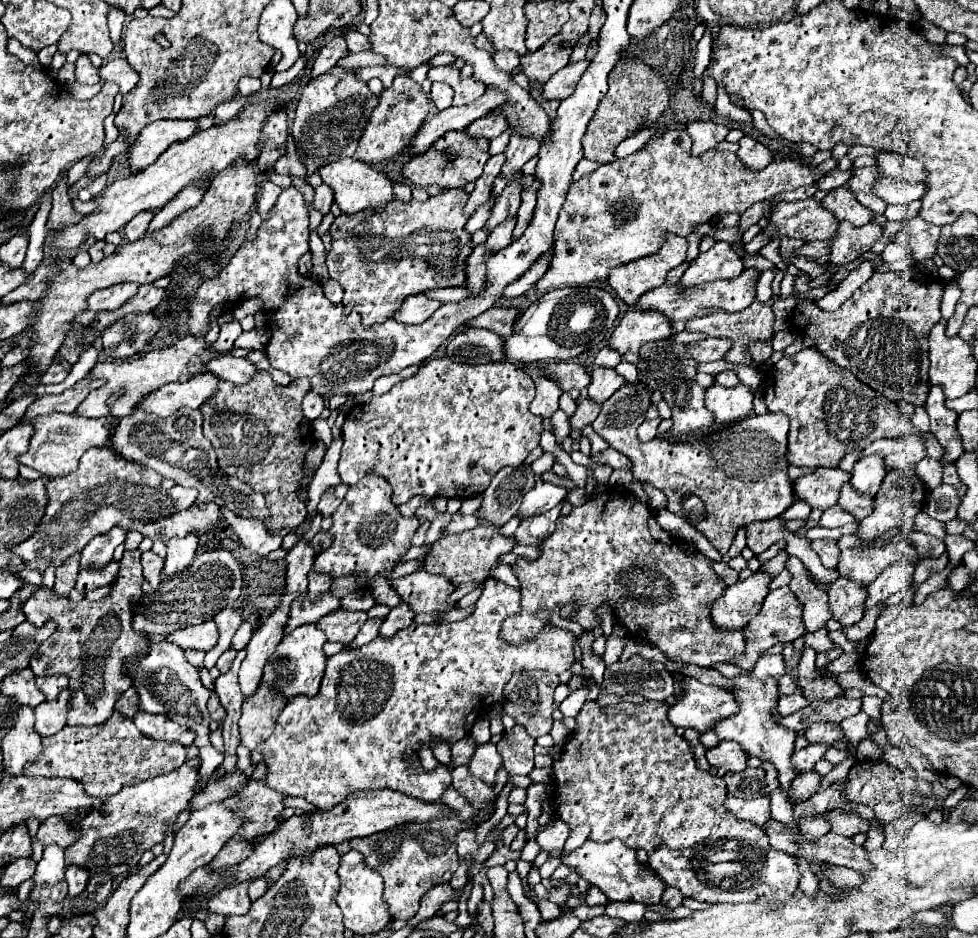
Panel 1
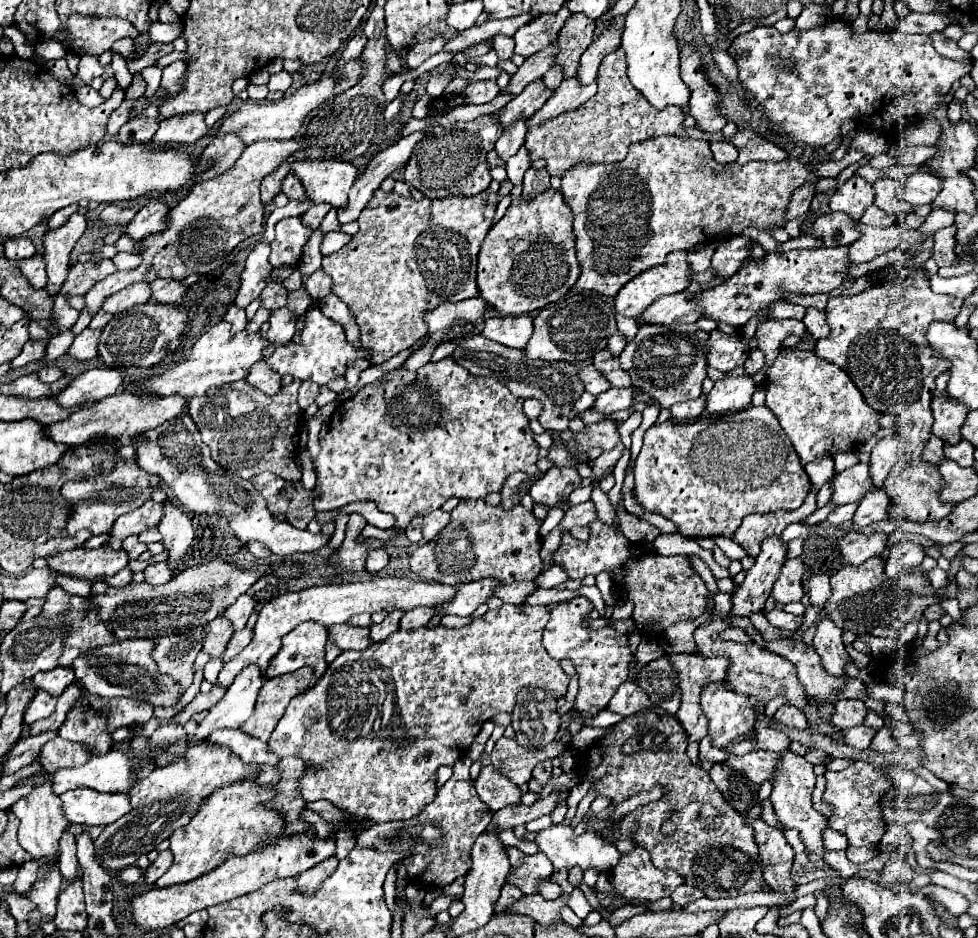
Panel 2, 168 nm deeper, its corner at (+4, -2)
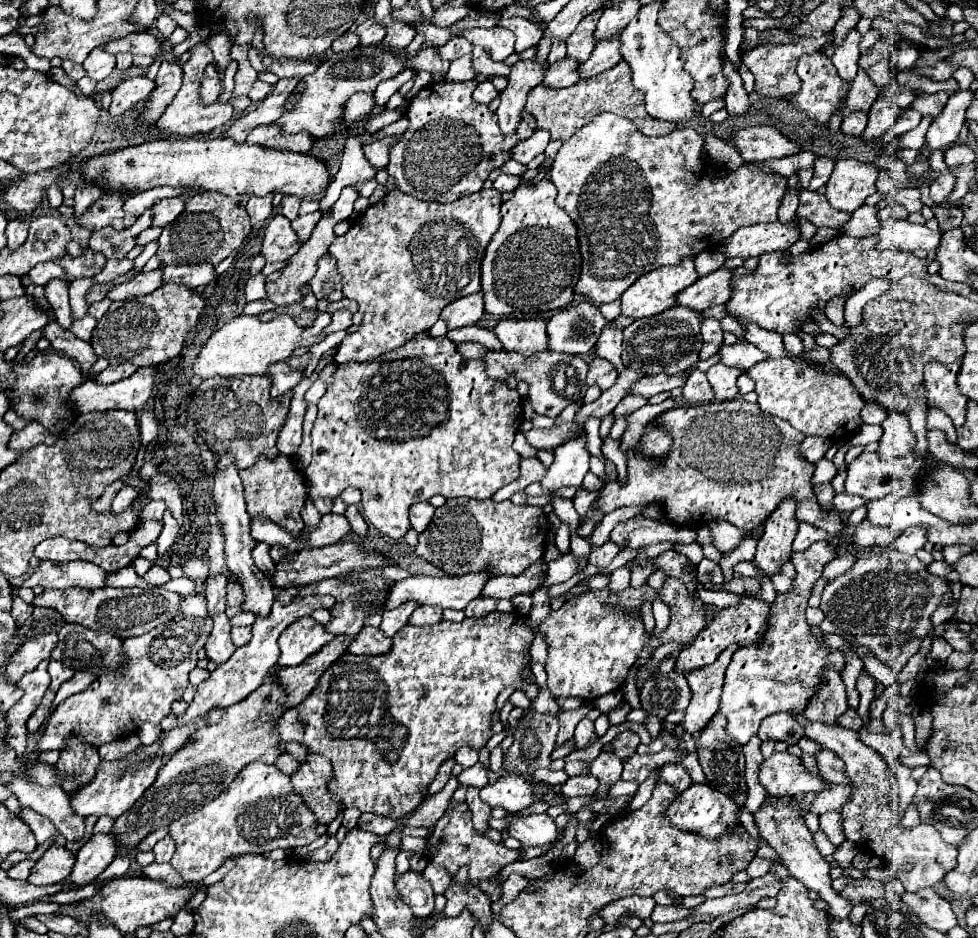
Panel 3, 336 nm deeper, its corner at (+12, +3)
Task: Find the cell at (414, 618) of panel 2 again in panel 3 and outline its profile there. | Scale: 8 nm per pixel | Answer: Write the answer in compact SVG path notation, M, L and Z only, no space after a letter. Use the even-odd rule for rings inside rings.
M420 605L420 609L416 609L408 621L412 625L434 625L440 619L442 619L442 609L436 609L430 605Z

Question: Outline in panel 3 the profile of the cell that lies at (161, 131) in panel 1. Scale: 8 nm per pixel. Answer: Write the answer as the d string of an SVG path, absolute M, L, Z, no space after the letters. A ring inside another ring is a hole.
M202 41L202 43L198 43L198 45L192 45L192 47L188 49L188 53L190 53L190 59L182 65L182 69L184 69L182 89L180 89L180 93L176 95L176 99L172 101L172 105L166 107L166 111L162 113L162 117L160 117L158 123L156 123L156 127L158 127L160 131L166 131L166 133L170 133L170 135L180 135L180 137L194 137L194 135L210 133L212 129L222 127L224 123L228 123L230 117L232 117L232 113L234 113L234 109L232 109L230 103L224 103L224 105L222 105L222 103L216 101L216 103L212 103L212 105L202 105L200 99L198 99L200 77L202 77L206 65L210 65L210 63L214 61L210 47Z

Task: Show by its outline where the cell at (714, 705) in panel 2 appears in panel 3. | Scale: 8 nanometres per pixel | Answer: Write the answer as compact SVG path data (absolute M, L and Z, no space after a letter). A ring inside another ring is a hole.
M818 541L810 545L806 551L792 551L792 563L796 567L792 593L776 597L774 605L770 607L770 629L766 633L764 645L740 647L734 653L734 659L726 669L726 679L720 697L720 715L728 719L726 735L732 737L734 741L744 745L752 735L756 735L760 721L766 715L804 709L820 683L822 667L834 667L842 671L844 667L842 653L840 651L828 653L828 649L822 649L816 643L816 637L810 633L804 617L810 589L822 575L824 565L834 557L836 553L826 541Z

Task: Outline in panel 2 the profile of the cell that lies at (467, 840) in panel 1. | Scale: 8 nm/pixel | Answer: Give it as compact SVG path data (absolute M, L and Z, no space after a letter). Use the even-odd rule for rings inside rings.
M554 792L554 794L546 796L544 800L538 800L532 806L524 806L524 804L522 806L508 806L508 808L494 814L488 828L500 828L500 832L502 832L502 830L514 828L518 824L528 824L530 820L542 818L544 814L552 814L552 810L558 806L558 802L560 802L560 794Z

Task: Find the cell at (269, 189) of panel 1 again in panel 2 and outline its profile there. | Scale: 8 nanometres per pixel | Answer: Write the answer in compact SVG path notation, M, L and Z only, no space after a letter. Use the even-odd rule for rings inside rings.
M260 242L254 248L254 252L250 252L246 260L246 268L242 272L242 286L236 296L236 304L240 308L246 308L272 282L270 278L272 266L268 262L268 254L270 254L270 246L266 242Z

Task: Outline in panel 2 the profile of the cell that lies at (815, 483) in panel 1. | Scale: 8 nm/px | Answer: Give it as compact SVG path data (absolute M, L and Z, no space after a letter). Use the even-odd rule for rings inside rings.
M860 462L844 472L840 472L834 480L834 496L832 502L834 504L850 504L850 502L860 502L860 498L864 498L864 494L868 494L868 490L876 490L876 486L872 486L872 478L870 478L870 466Z

